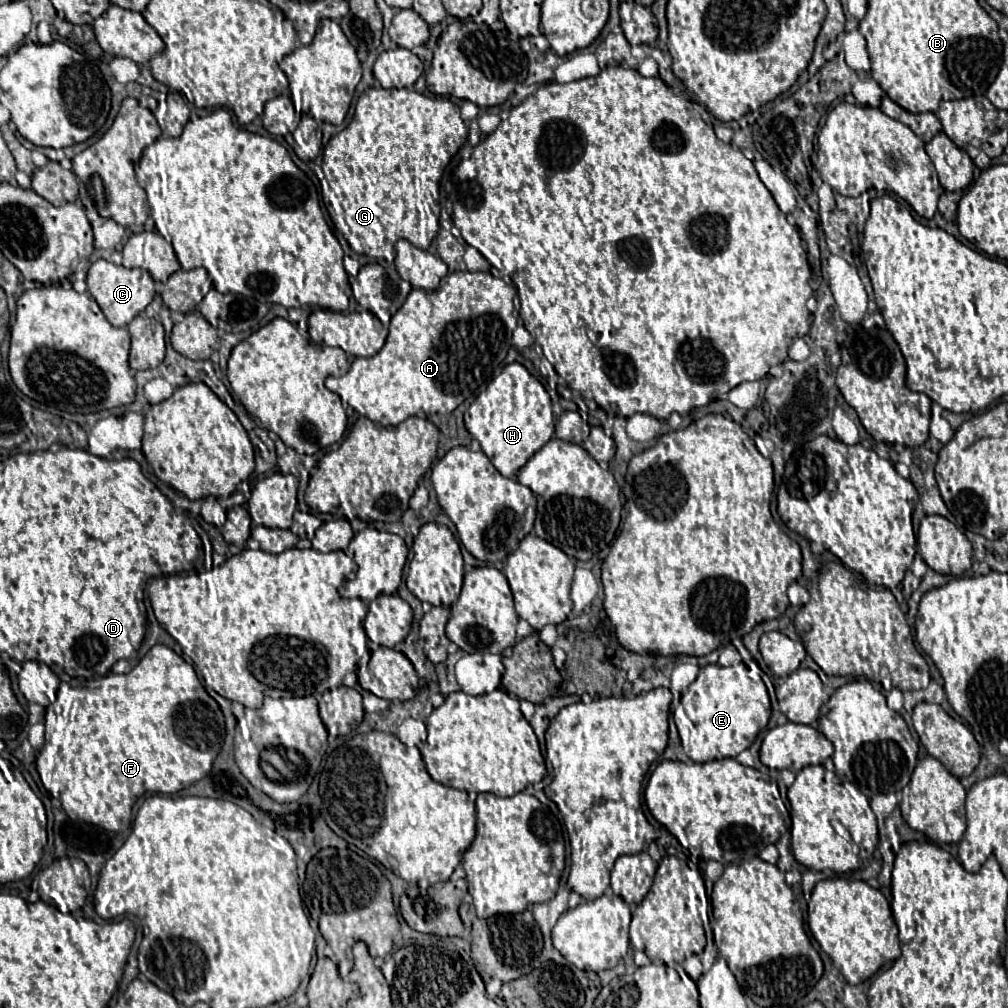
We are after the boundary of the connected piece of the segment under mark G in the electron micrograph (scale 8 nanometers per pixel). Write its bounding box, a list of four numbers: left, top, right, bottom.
[320,88,467,264]

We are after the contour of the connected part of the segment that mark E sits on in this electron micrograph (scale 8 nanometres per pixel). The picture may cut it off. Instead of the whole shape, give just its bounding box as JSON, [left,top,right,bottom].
[672,658,777,762]

